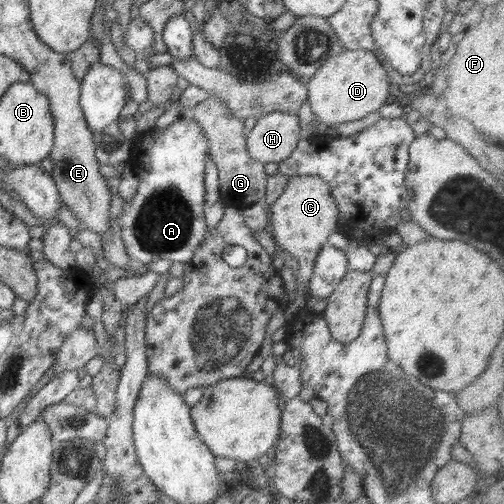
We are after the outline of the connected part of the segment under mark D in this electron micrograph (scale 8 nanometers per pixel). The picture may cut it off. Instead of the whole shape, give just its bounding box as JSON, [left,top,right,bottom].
[307,50,390,128]

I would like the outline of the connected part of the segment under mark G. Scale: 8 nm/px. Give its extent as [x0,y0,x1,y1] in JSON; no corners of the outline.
[193,101,268,211]

